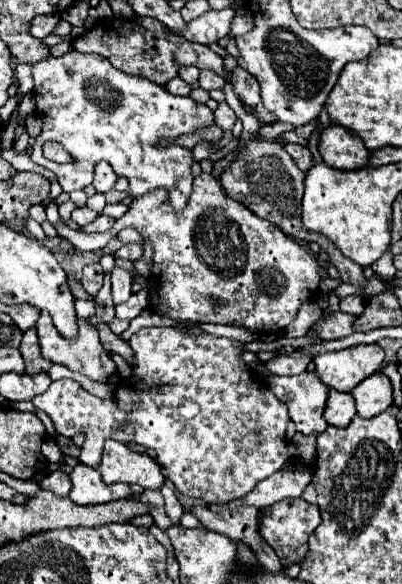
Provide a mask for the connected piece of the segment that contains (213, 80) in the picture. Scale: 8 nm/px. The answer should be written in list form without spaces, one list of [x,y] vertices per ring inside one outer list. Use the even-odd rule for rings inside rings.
[[[202,70],[200,72],[200,80],[198,80],[198,84],[200,84],[200,88],[204,88],[204,90],[222,90],[224,88],[224,80],[218,76],[218,74],[214,74],[214,72],[210,72],[210,70]]]

